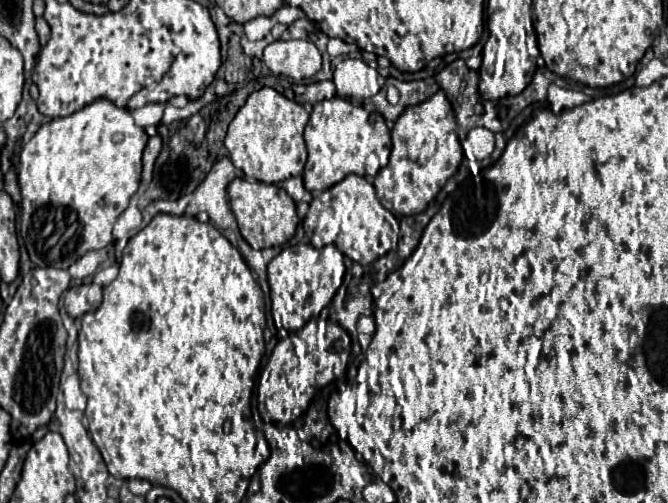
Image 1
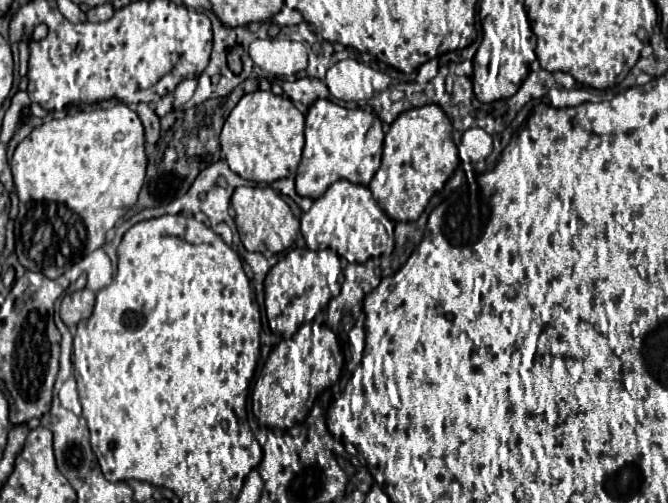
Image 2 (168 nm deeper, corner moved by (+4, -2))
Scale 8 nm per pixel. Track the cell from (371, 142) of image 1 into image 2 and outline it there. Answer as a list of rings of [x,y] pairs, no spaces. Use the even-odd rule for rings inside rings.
[[[317,100],[309,112],[307,112],[307,122],[305,122],[305,148],[303,148],[303,158],[299,162],[297,170],[297,194],[307,196],[307,198],[319,198],[325,194],[325,190],[337,182],[347,178],[349,182],[355,184],[369,184],[375,172],[379,170],[381,164],[381,152],[383,152],[383,128],[381,120],[361,108],[349,110],[343,108],[331,100]]]

